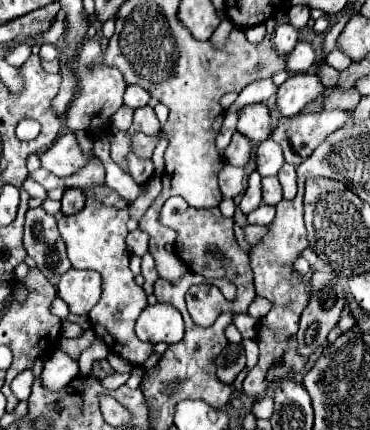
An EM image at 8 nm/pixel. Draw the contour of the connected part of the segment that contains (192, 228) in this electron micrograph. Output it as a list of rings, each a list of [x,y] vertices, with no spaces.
[[[169,198],[161,210],[159,220],[175,228],[177,240],[175,248],[183,262],[189,266],[191,272],[197,272],[205,278],[227,278],[237,286],[237,298],[233,302],[231,312],[243,314],[247,312],[249,304],[255,300],[255,286],[253,286],[253,272],[249,266],[249,256],[239,248],[233,236],[233,220],[223,218],[219,208],[193,208],[187,206],[183,198]]]

